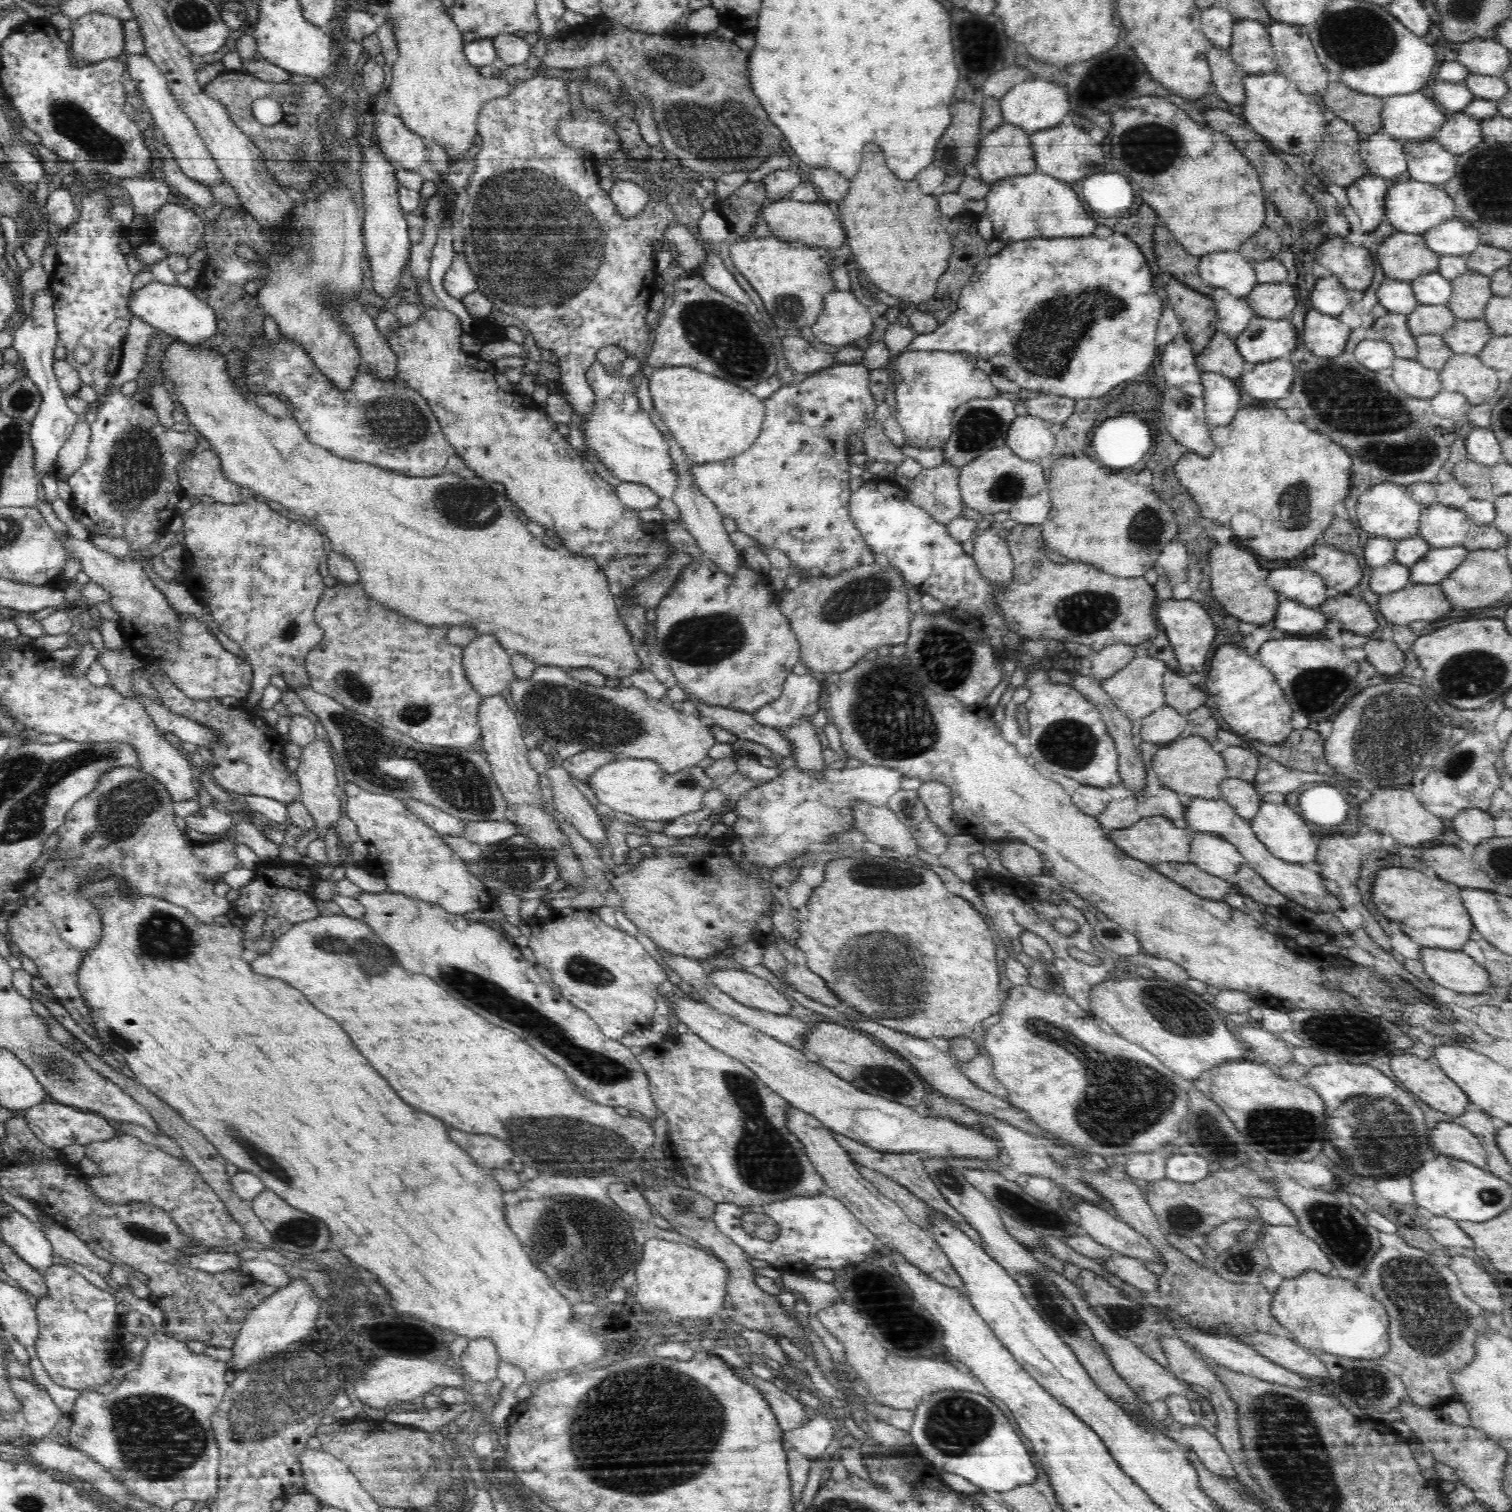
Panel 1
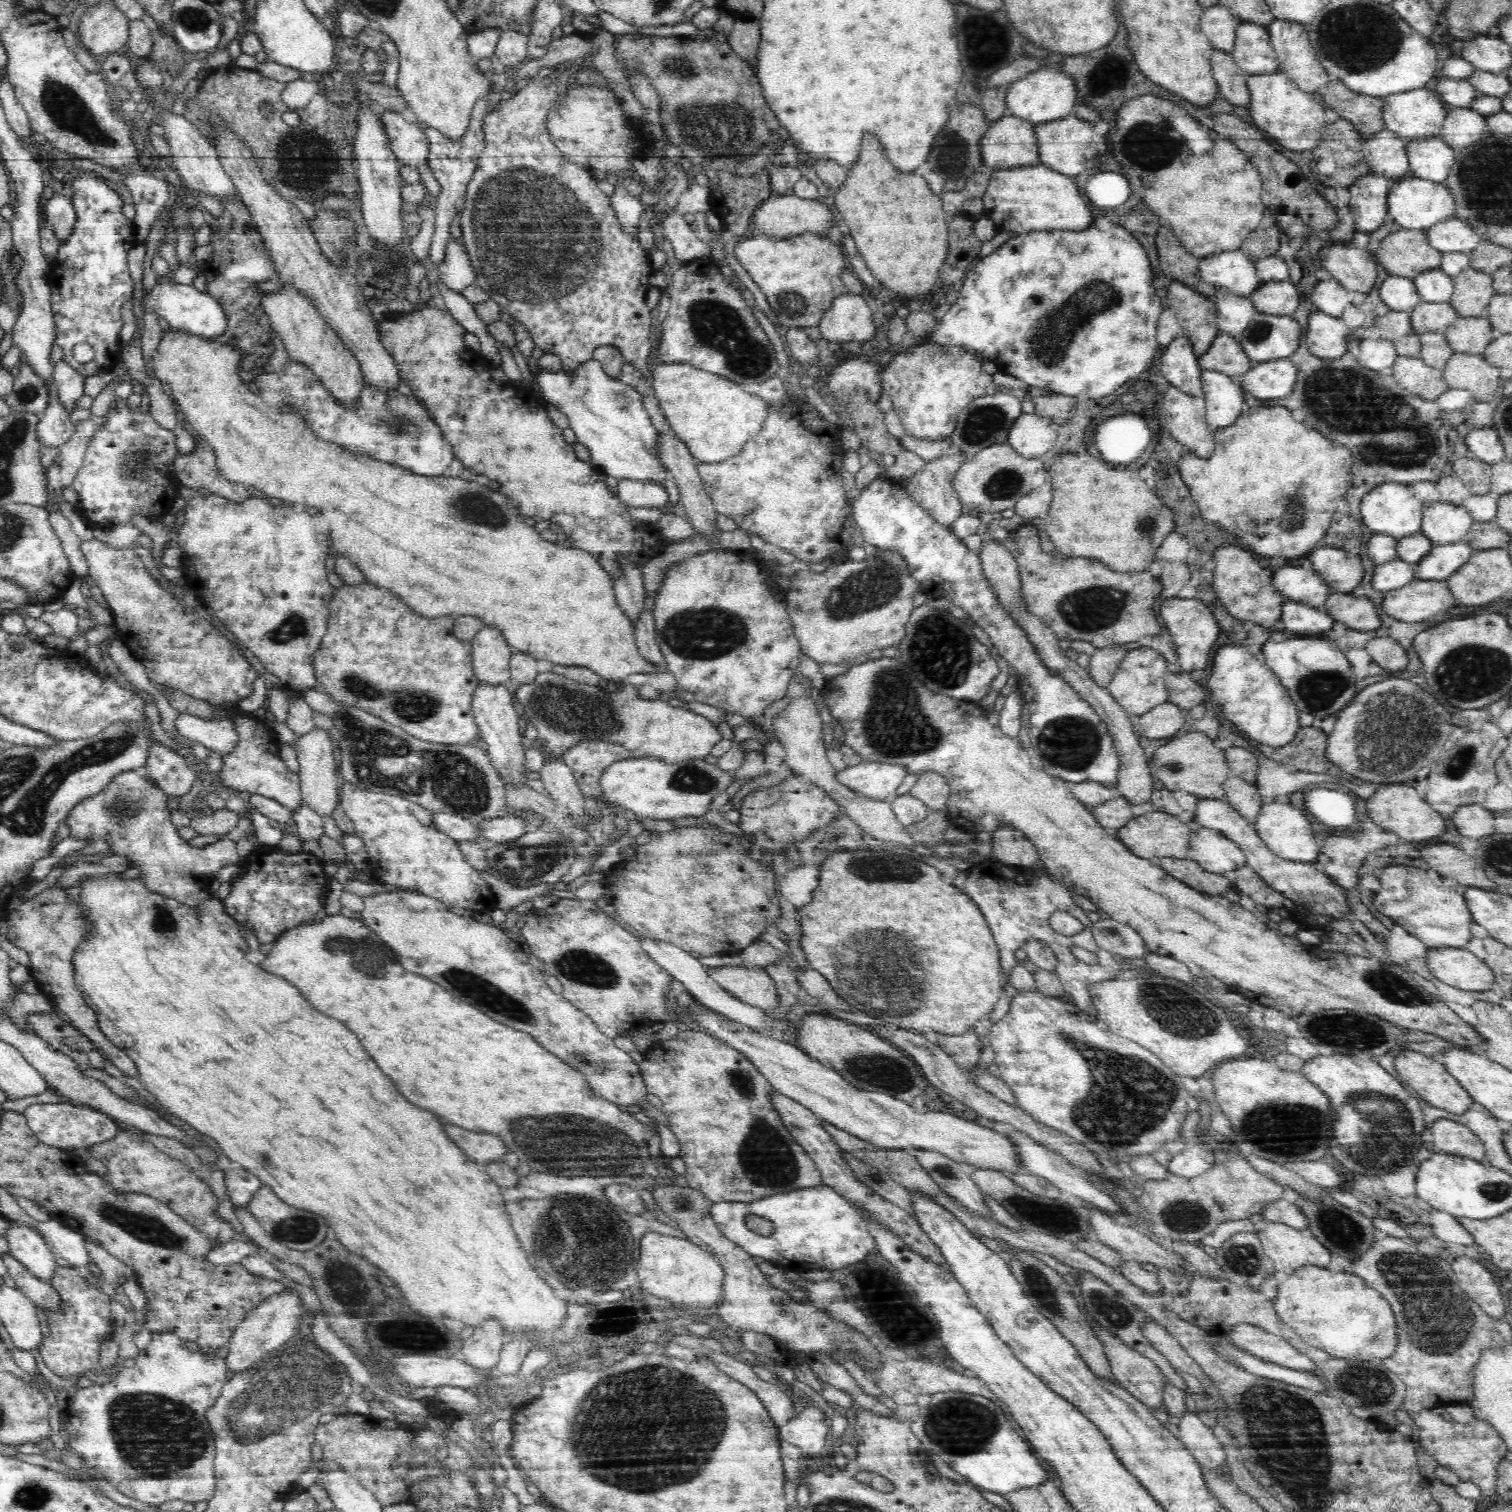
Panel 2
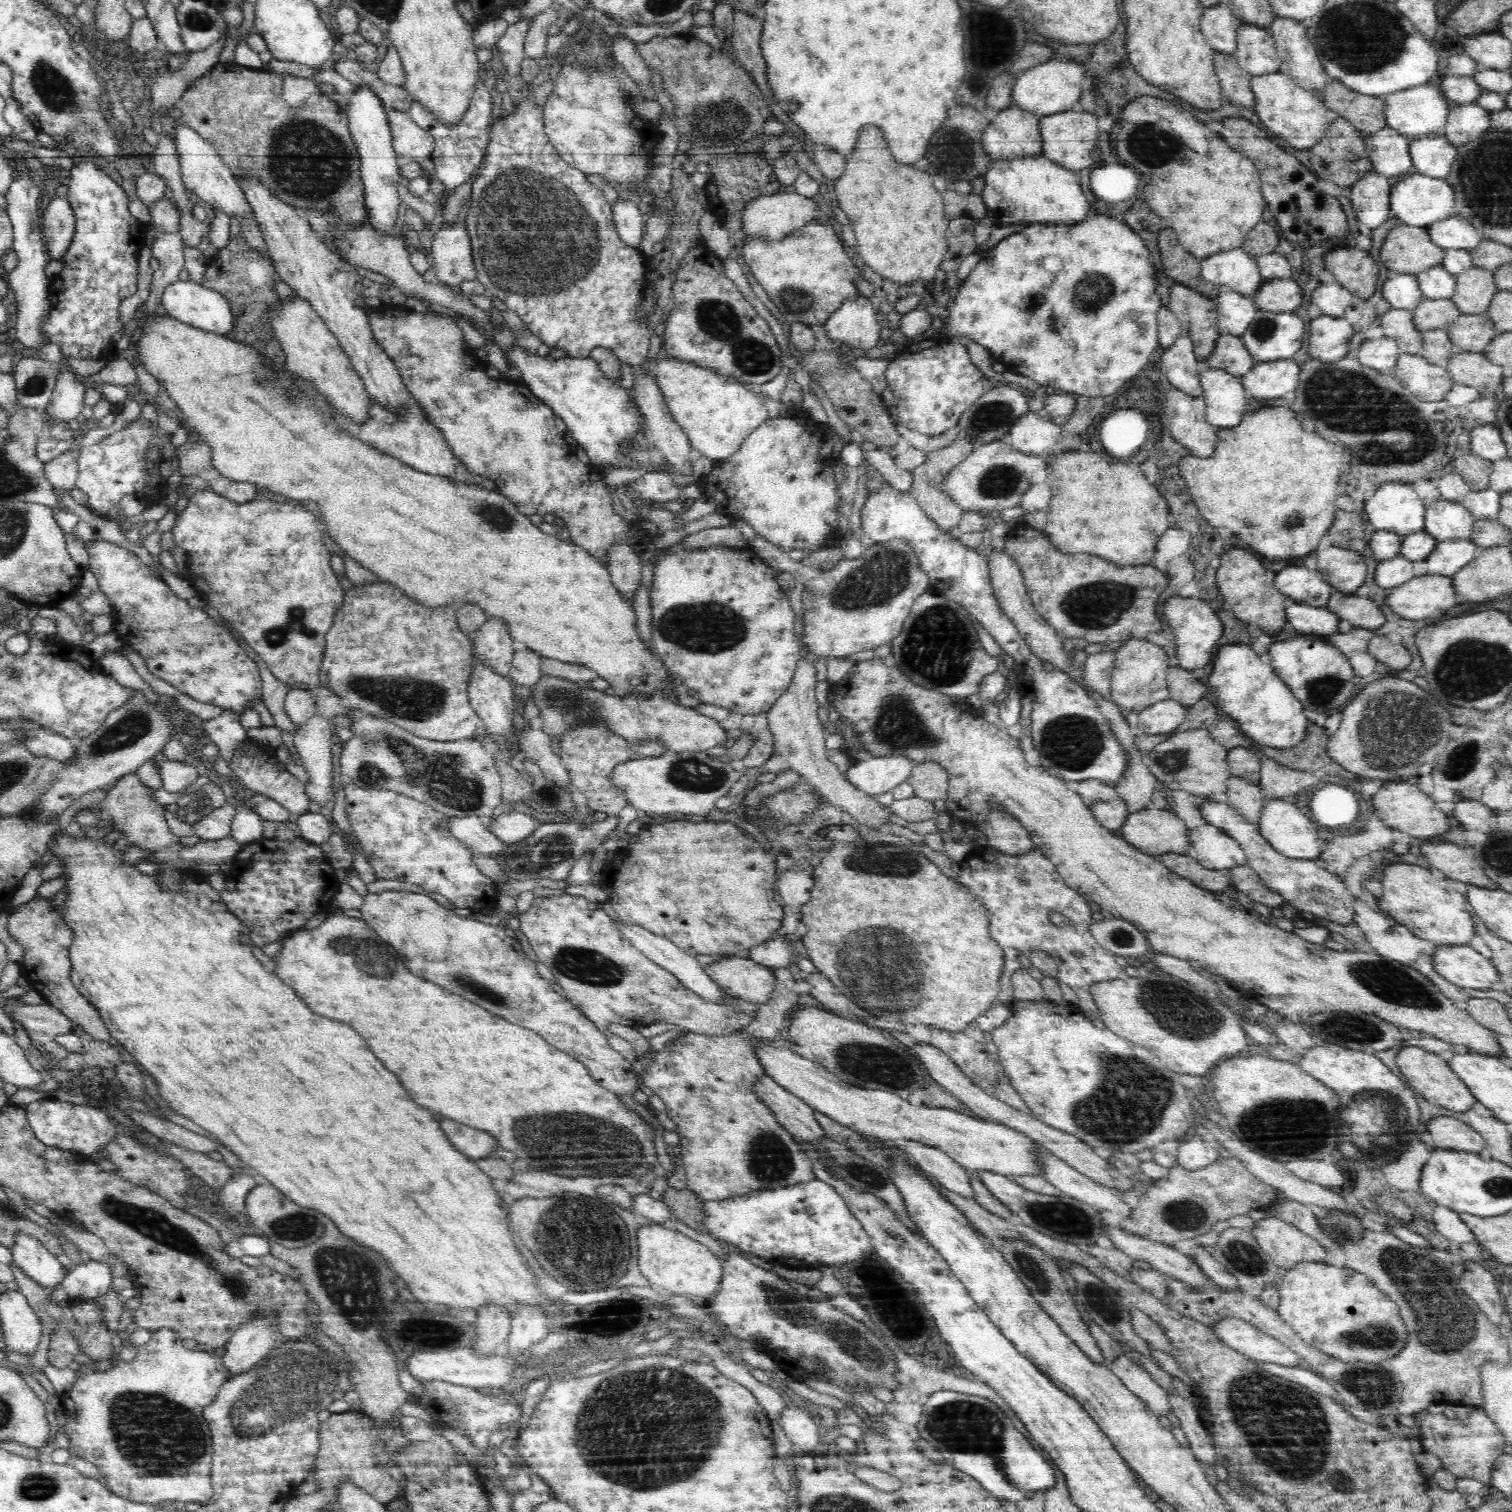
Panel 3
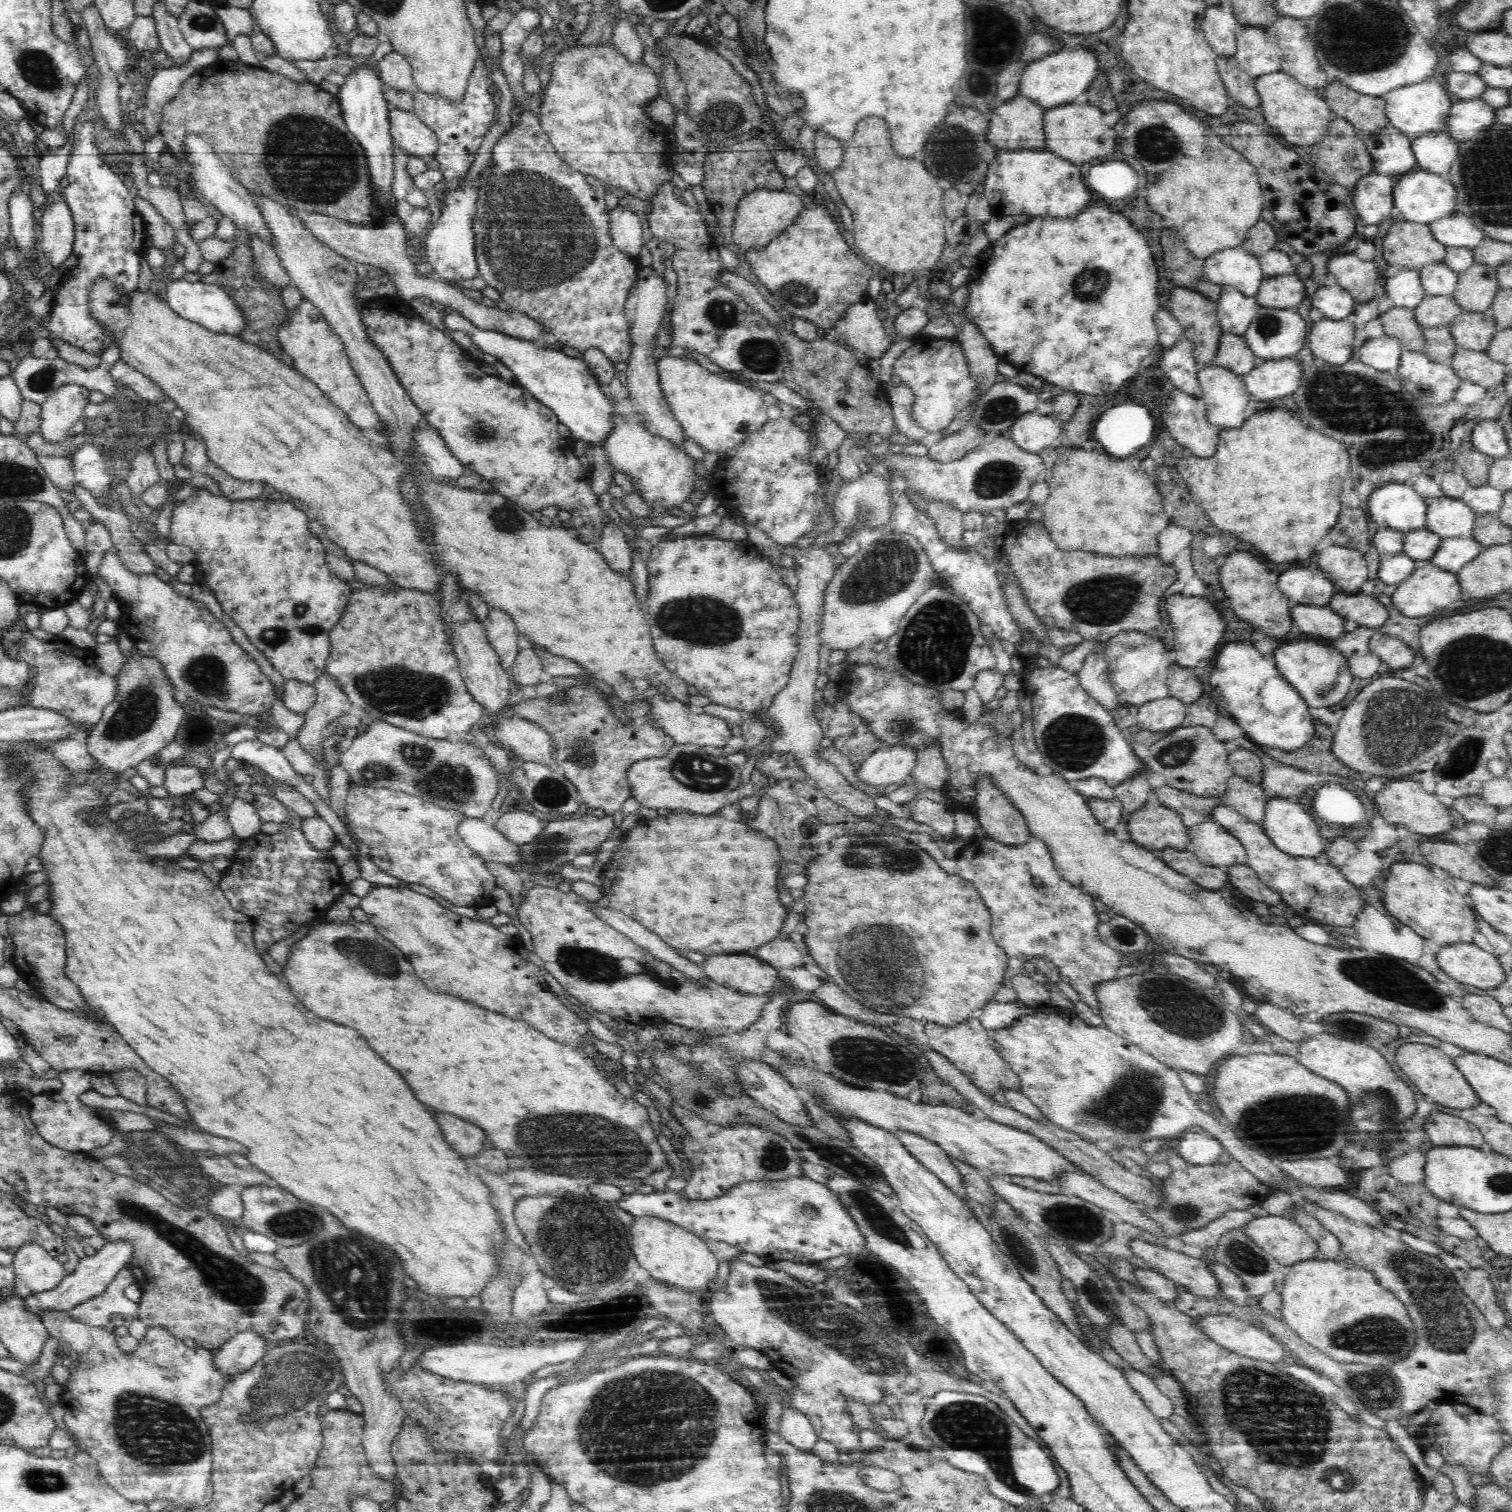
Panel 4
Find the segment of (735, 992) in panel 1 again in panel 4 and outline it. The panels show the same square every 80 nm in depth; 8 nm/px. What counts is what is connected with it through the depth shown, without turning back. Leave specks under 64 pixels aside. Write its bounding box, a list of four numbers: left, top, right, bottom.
[700,953,780,992]

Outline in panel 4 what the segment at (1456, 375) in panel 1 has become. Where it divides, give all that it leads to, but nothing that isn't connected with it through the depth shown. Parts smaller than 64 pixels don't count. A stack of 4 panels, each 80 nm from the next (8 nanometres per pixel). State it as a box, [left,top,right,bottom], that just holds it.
[1451,348,1506,388]

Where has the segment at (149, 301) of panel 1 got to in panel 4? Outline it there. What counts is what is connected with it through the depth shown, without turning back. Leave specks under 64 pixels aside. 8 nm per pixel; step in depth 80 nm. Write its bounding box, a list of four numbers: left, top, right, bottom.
[166,278,249,336]

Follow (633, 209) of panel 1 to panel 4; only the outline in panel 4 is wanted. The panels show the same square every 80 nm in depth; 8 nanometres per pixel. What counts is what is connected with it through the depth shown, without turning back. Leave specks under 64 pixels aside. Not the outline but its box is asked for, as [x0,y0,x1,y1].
[608,202,645,260]

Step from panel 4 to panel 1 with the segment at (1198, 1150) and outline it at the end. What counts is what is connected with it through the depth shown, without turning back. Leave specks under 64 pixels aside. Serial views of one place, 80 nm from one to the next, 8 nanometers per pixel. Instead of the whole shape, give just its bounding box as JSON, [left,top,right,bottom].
[1165,1150,1209,1182]

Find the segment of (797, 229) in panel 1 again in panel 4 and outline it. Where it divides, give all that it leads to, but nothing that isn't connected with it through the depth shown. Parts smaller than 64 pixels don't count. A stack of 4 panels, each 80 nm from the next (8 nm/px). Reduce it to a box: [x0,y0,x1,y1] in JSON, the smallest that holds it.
[732,188,802,250]

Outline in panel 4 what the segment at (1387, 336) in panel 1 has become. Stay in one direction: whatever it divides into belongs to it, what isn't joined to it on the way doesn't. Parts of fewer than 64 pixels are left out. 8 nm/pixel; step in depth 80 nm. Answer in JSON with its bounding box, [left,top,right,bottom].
[1380,308,1425,350]

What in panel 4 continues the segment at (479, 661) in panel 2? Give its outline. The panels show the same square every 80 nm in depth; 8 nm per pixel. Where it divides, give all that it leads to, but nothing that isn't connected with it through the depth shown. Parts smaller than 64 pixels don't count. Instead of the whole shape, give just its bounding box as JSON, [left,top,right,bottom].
[481,610,520,671]

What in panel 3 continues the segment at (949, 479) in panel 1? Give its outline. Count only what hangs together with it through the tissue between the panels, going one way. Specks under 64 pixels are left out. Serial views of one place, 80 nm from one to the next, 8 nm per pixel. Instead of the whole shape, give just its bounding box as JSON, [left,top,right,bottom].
[908,436,974,535]

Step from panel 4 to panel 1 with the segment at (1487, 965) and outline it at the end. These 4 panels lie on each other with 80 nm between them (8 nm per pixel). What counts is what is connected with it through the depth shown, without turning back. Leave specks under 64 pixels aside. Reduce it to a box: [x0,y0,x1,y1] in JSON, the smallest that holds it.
[1419,947,1491,993]

